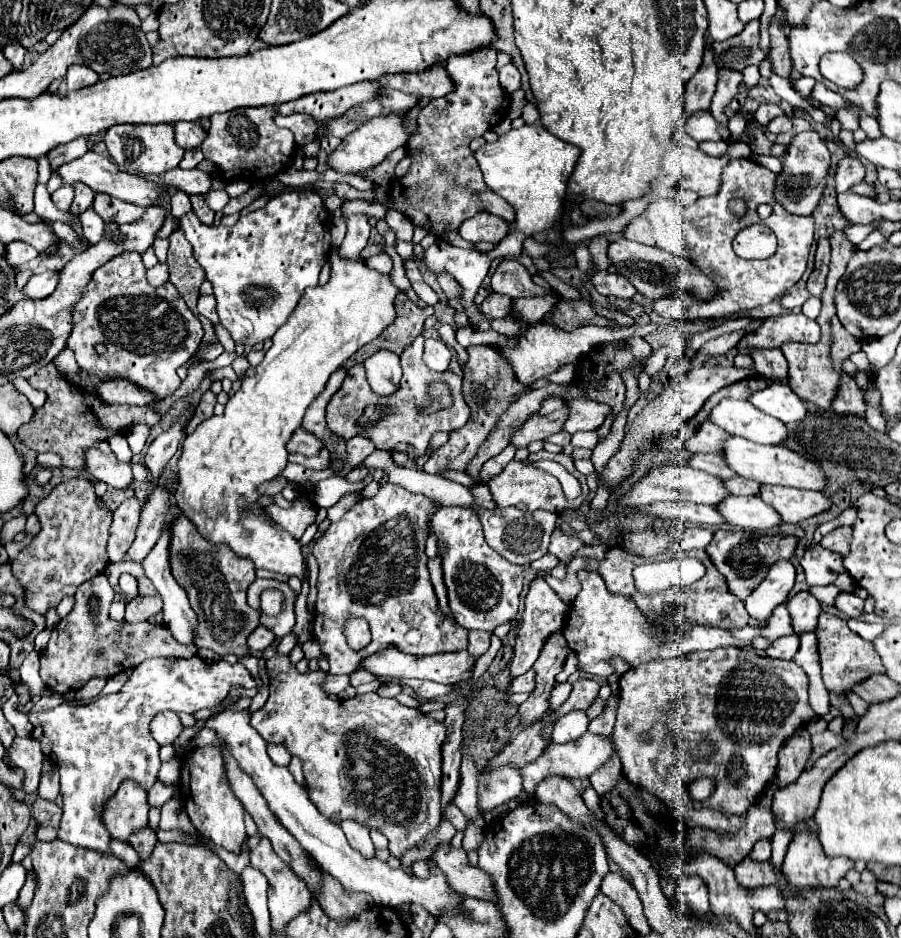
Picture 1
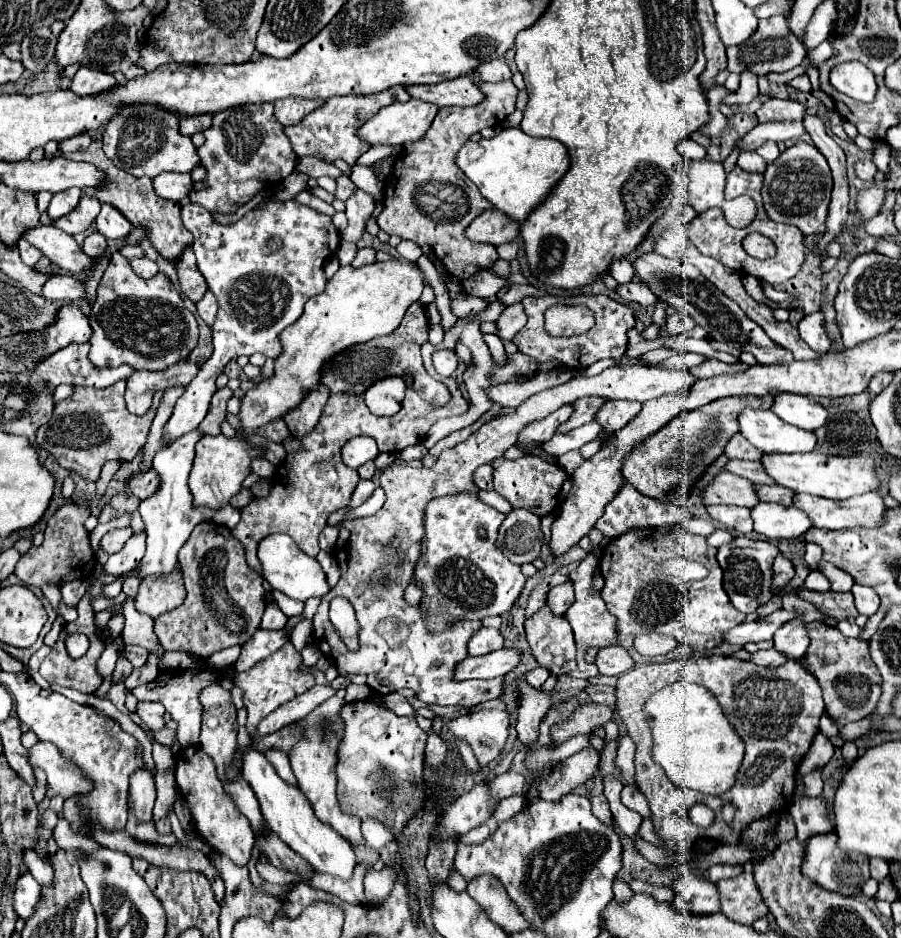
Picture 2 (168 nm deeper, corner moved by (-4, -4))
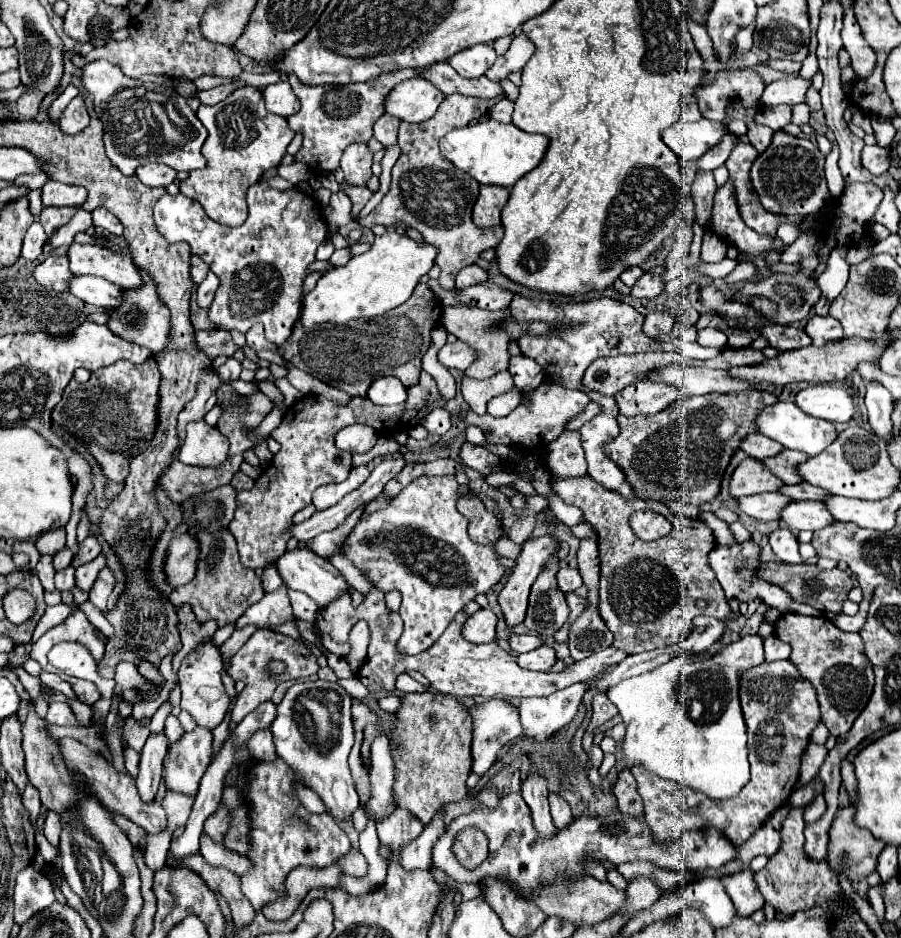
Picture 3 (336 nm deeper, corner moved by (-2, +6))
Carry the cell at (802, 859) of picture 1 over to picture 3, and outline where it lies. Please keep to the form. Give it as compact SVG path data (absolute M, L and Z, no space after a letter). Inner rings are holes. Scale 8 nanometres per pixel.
M853 805L837 811L835 821L829 829L829 857L827 857L827 861L829 861L829 867L833 873L843 871L843 875L847 875L851 881L857 881L857 879L865 879L871 871L875 871L879 853L883 851L885 843L879 843L879 839L875 839L869 831L863 831L863 827L855 825L853 815L855 815Z

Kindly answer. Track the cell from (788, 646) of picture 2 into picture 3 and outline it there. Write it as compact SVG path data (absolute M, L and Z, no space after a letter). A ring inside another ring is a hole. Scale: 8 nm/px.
M769 635L763 639L763 647L765 647L765 661L781 661L781 659L789 659L791 655L791 647L783 641L779 641L775 635Z

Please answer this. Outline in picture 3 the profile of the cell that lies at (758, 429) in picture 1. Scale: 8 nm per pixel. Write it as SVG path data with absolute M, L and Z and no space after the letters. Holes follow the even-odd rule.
M777 401L775 405L765 407L763 411L759 411L757 427L759 427L759 433L779 441L783 447L803 451L811 457L825 451L829 447L829 443L833 443L839 435L839 431L835 429L833 423L823 421L823 419L815 419L815 417L799 411L799 407L795 407L795 403L785 403L785 401Z

